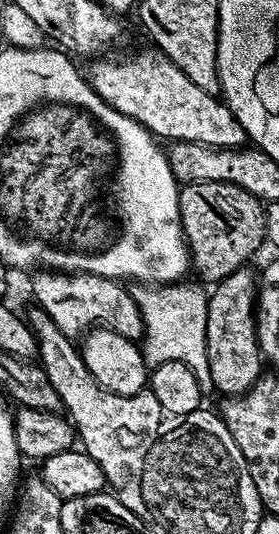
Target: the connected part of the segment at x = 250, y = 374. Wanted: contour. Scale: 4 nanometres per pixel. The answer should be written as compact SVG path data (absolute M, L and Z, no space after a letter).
M244 268L233 272L223 282L218 283L214 287L215 291L210 291L207 299L207 359L209 360L209 376L211 377L212 387L217 391L220 390L223 396L238 396L244 394L253 383L261 376L261 370L259 370L259 362L261 363L261 351L259 348L259 336L255 333L255 311L257 309L257 278L253 273L250 274L250 269Z

